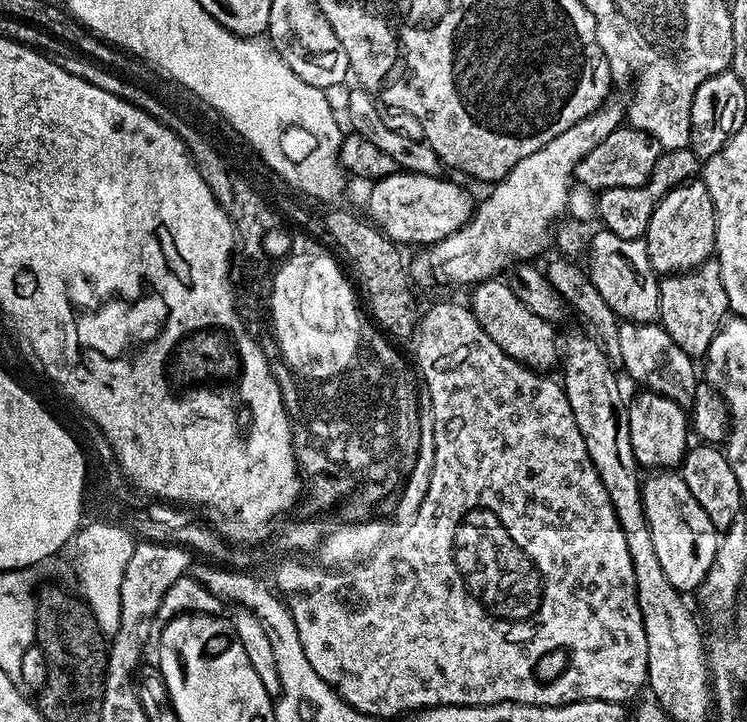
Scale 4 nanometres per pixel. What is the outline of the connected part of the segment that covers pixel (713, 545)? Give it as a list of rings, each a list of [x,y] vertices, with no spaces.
[[[656,470],[643,481],[644,509],[650,526],[650,538],[654,538],[654,551],[658,554],[658,563],[670,578],[670,586],[685,594],[695,593],[703,584],[714,554],[720,545],[721,533],[706,518],[706,510],[698,506],[690,486],[676,470]]]

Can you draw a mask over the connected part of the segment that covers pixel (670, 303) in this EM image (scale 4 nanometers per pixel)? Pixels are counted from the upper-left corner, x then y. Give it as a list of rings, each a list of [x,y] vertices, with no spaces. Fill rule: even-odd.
[[[715,258],[698,266],[693,272],[668,274],[660,280],[660,327],[686,350],[693,358],[708,355],[710,342],[714,342],[716,331],[729,315],[726,286],[722,286],[720,263]]]

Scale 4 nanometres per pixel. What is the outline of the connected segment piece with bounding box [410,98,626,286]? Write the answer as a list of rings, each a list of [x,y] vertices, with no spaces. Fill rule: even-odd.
[[[609,98],[605,100],[603,106],[598,110],[591,112],[586,118],[582,118],[582,122],[574,122],[574,126],[570,126],[570,130],[562,130],[562,134],[558,134],[558,138],[550,138],[550,142],[546,142],[546,146],[542,146],[542,150],[534,150],[534,154],[530,154],[526,158],[522,158],[522,162],[518,162],[518,166],[514,166],[509,172],[504,175],[502,180],[495,181],[491,185],[492,193],[485,198],[484,201],[479,201],[478,207],[475,209],[474,215],[467,224],[464,224],[454,234],[450,234],[446,238],[442,238],[436,244],[430,244],[419,249],[420,252],[416,257],[411,257],[410,260],[410,276],[417,285],[420,284],[468,284],[467,286],[475,286],[482,280],[491,280],[501,275],[500,271],[511,269],[517,262],[528,262],[536,256],[544,247],[548,244],[548,239],[553,239],[554,229],[557,227],[556,219],[565,211],[566,213],[570,208],[570,201],[572,198],[572,189],[574,187],[574,177],[576,174],[576,168],[580,165],[582,160],[590,154],[590,150],[594,150],[594,146],[598,146],[598,142],[602,142],[602,138],[610,138],[610,134],[614,134],[614,130],[618,130],[625,123],[626,120],[626,104],[622,99],[615,100],[615,98]]]

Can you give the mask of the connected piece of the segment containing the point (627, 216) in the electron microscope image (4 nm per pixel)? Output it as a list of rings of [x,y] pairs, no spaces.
[[[691,147],[669,148],[661,151],[658,162],[650,178],[642,186],[633,188],[611,188],[599,193],[596,202],[596,216],[601,220],[603,227],[609,232],[618,234],[618,238],[639,240],[648,232],[650,218],[654,218],[654,210],[670,190],[678,186],[695,181],[702,172],[702,158],[692,152]]]

